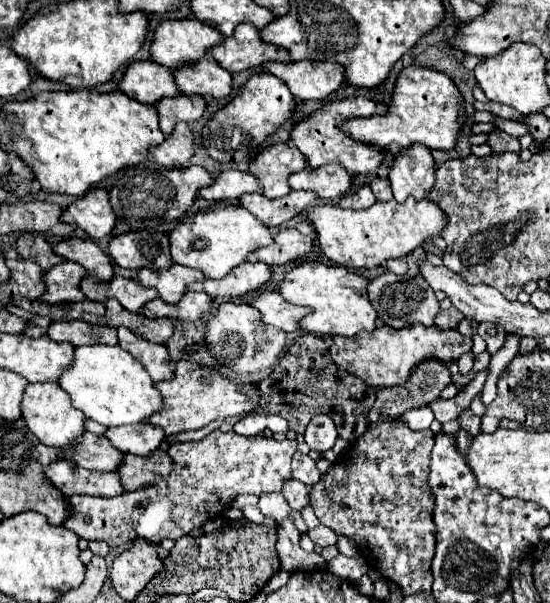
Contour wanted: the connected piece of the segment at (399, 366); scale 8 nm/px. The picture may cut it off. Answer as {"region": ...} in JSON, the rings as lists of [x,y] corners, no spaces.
{"region":[[[420,323],[408,325],[404,329],[394,329],[390,325],[380,325],[372,335],[354,335],[354,337],[332,337],[330,355],[332,361],[342,369],[356,377],[360,377],[366,385],[380,389],[392,385],[404,385],[412,371],[430,359],[440,361],[444,367],[450,367],[460,359],[462,353],[472,349],[472,339],[464,337],[458,329],[438,329],[436,325],[424,327]]]}

